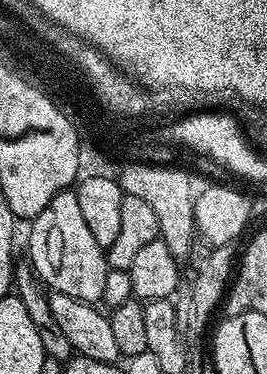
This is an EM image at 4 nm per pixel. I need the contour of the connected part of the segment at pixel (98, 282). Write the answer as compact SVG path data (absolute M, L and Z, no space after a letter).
M67 191L56 194L52 203L48 203L48 207L44 207L44 211L40 211L40 215L33 218L31 225L34 226L30 229L30 258L28 261L39 282L47 290L72 295L72 299L77 301L101 302L104 295L105 275L108 270L106 254L100 247L100 243L96 243L92 231L88 231L88 227L84 223L77 192Z

